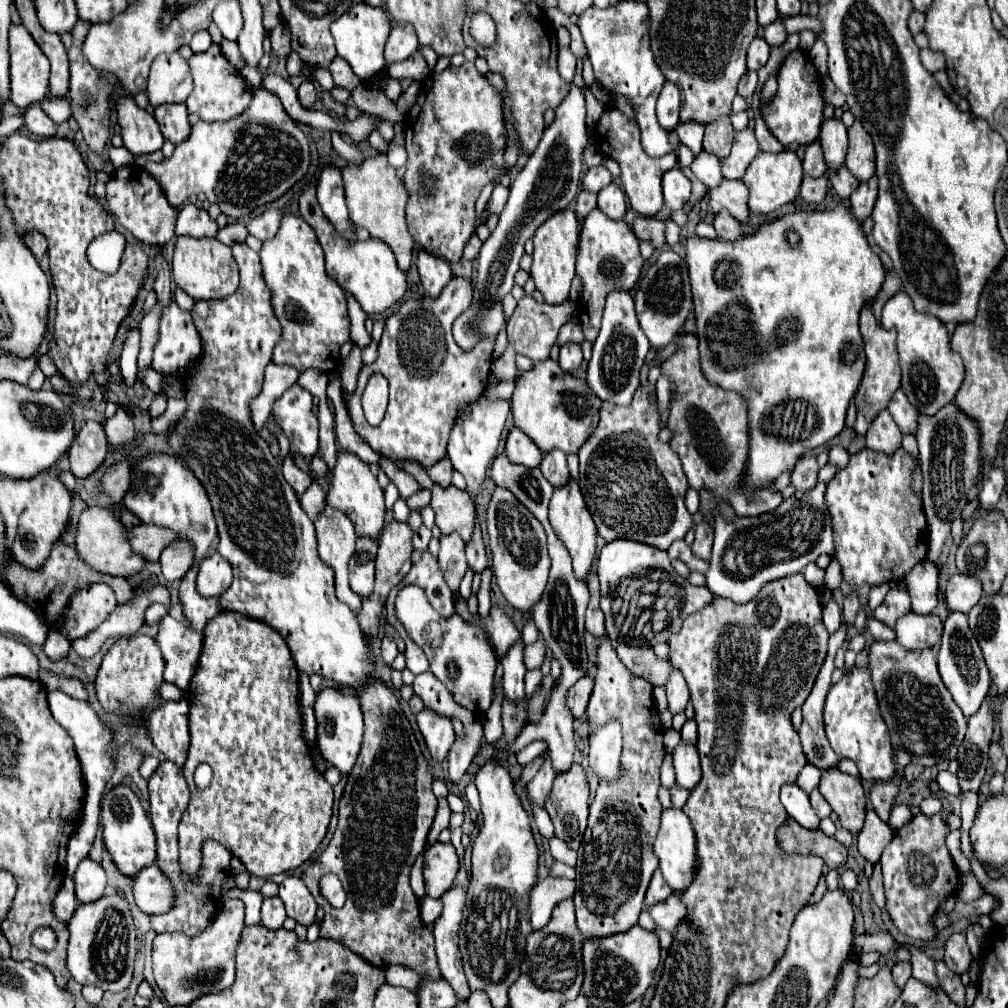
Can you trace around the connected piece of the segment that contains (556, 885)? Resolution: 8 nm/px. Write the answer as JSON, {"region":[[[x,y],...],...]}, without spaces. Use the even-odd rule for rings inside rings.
{"region":[[[565,878],[541,880],[529,896],[529,916],[534,930],[543,929],[551,919],[552,911],[563,900],[573,896],[575,882]]]}

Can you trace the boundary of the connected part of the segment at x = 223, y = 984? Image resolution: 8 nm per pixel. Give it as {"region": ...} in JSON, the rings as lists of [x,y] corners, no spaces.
{"region":[[[227,900],[217,912],[215,922],[197,938],[177,934],[157,934],[153,940],[153,974],[169,1004],[191,1004],[195,996],[229,988],[235,980],[235,946],[243,930],[243,900]]]}

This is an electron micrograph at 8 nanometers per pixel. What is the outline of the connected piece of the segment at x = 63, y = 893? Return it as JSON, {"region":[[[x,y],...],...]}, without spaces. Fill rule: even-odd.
{"region":[[[67,876],[63,880],[59,892],[55,894],[53,910],[55,910],[55,916],[67,924],[71,920],[75,908],[77,908],[77,898],[75,898],[75,890],[73,890],[73,880]]]}

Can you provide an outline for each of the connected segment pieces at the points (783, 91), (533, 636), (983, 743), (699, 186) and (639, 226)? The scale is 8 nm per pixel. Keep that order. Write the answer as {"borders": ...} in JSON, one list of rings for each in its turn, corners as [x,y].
{"borders":[[[[793,50],[783,62],[777,74],[777,82],[779,82],[777,94],[763,110],[763,120],[767,128],[783,146],[789,146],[791,142],[805,144],[805,146],[815,142],[823,124],[823,108],[825,108],[821,96],[821,80],[815,66],[801,50]]],[[[531,616],[527,618],[527,622],[523,626],[523,640],[525,640],[525,644],[533,644],[535,640],[539,640],[539,630],[535,628],[535,622],[531,620]]],[[[989,700],[983,702],[983,706],[973,714],[967,722],[967,734],[963,738],[963,744],[959,746],[957,752],[957,778],[959,778],[959,788],[961,788],[961,798],[965,798],[969,792],[979,792],[985,770],[987,770],[987,750],[991,744],[995,728],[995,716],[993,716],[993,706]]],[[[679,166],[679,168],[681,168],[681,172],[683,172],[683,174],[687,174],[687,178],[691,180],[692,192],[688,202],[693,206],[697,201],[705,196],[706,186],[695,178],[695,175],[691,170],[689,170],[689,168],[683,168],[683,166]]],[[[637,218],[633,222],[633,232],[639,240],[649,242],[653,248],[665,246],[665,234],[663,234],[663,222],[657,218]]]]}

